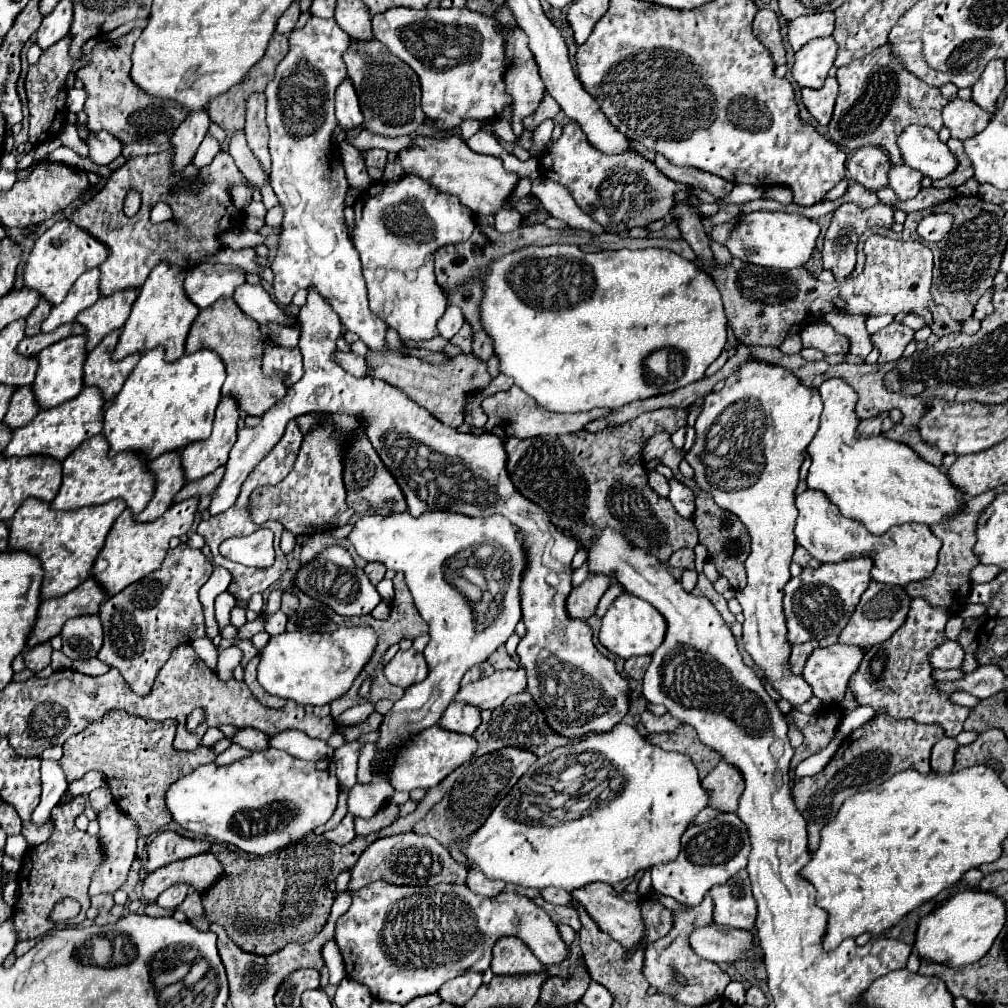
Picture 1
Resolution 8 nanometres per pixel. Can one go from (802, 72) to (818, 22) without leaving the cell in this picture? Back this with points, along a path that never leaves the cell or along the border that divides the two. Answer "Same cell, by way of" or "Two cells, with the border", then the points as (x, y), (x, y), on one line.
Two cells, with the border (796, 52), (799, 51), (799, 49), (801, 49), (803, 45), (806, 45), (809, 41), (812, 41), (813, 39), (832, 36)

